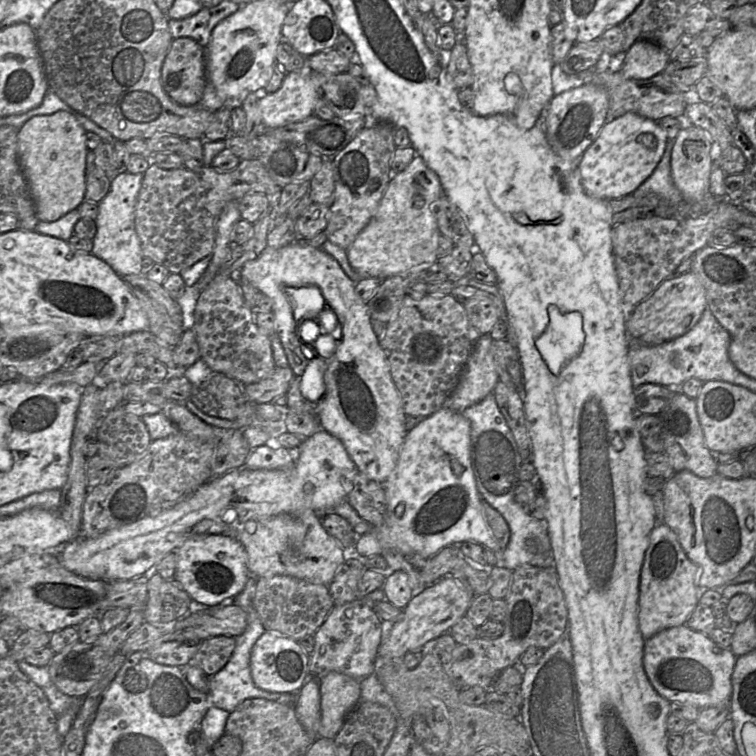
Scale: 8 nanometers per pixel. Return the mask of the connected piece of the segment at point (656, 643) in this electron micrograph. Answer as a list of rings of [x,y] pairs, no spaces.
[[[686,625],[665,629],[644,644],[643,667],[657,693],[669,702],[690,704],[699,709],[729,704],[736,660],[730,648],[720,648],[708,636]]]

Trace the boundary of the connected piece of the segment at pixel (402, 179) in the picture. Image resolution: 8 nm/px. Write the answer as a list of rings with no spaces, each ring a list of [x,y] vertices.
[[[419,155],[404,170],[392,173],[374,216],[347,249],[355,272],[361,278],[386,279],[404,272],[418,272],[437,263],[440,232],[432,206],[442,193],[438,175]]]

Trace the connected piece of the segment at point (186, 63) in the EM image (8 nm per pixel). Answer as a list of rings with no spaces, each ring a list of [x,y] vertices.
[[[189,37],[173,38],[161,68],[161,83],[176,103],[199,103],[204,90],[203,47]]]

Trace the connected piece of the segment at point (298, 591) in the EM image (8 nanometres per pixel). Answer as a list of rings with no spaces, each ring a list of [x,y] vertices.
[[[288,575],[256,578],[252,604],[265,631],[279,633],[296,641],[313,635],[334,606],[327,585]]]

